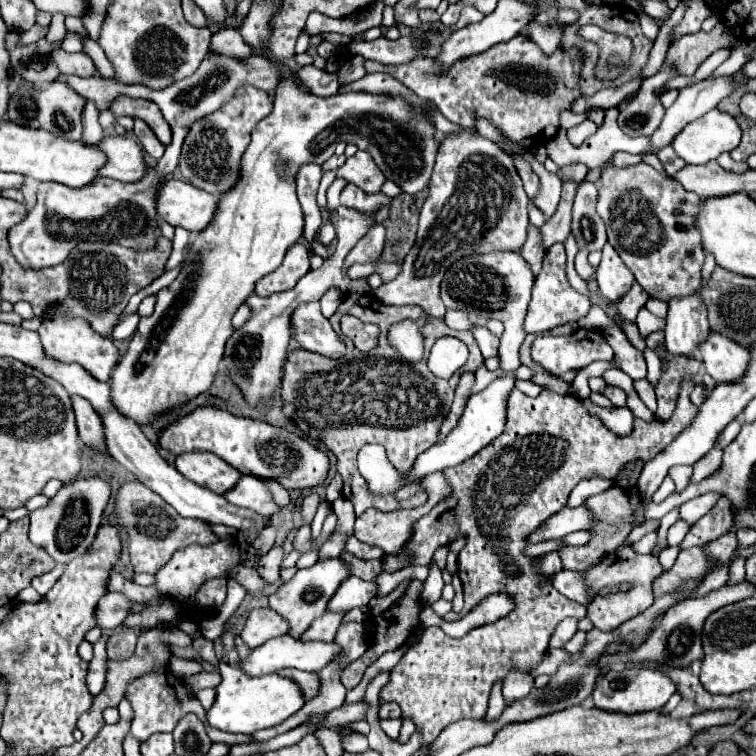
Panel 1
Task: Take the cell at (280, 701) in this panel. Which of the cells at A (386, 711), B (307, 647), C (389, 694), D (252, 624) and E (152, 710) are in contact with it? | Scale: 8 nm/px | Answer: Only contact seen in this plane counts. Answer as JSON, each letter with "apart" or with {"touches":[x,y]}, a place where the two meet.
{"A":"apart","B":{"touches":[256,675]},"C":"apart","D":"apart","E":{"touches":[220,728]}}

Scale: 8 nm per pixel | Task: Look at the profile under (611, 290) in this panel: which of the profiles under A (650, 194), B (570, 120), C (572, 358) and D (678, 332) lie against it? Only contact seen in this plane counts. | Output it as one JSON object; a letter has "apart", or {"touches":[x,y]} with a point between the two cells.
{"A":{"touches":[622,260]},"B":"apart","C":"apart","D":"apart"}

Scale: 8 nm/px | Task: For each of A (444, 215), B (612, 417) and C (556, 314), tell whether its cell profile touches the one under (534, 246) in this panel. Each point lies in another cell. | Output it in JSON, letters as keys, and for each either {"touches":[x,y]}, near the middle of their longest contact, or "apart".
{"A":{"touches":[526,238]},"B":"apart","C":{"touches":[541,264]}}

